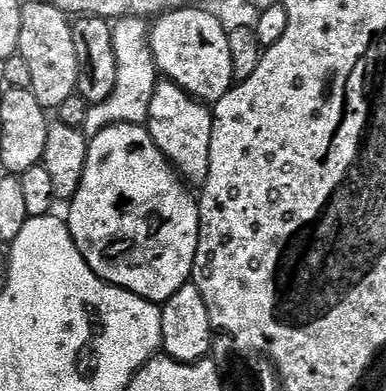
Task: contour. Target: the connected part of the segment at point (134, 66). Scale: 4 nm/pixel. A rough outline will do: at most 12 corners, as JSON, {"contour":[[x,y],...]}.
{"contour":[[144,18],[112,24],[117,87],[83,134],[146,124],[159,72]]}

